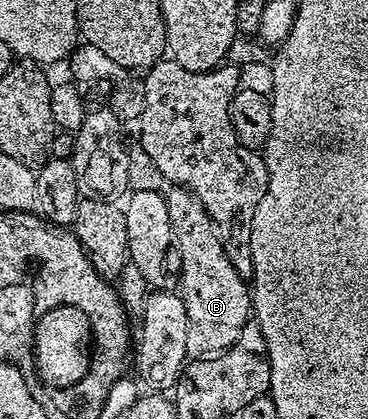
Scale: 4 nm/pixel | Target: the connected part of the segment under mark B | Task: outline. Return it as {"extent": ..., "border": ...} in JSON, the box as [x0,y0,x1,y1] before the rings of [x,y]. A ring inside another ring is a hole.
{"extent":[165,186,253,361],"border":[[[172,186],[165,198],[169,205],[169,221],[173,225],[173,237],[181,253],[179,281],[185,311],[189,313],[189,345],[187,354],[192,360],[203,361],[230,352],[241,337],[241,329],[253,319],[253,291],[248,280],[233,265],[227,255],[225,239],[219,236],[220,228],[211,214],[203,208],[201,201],[183,187]]]}

